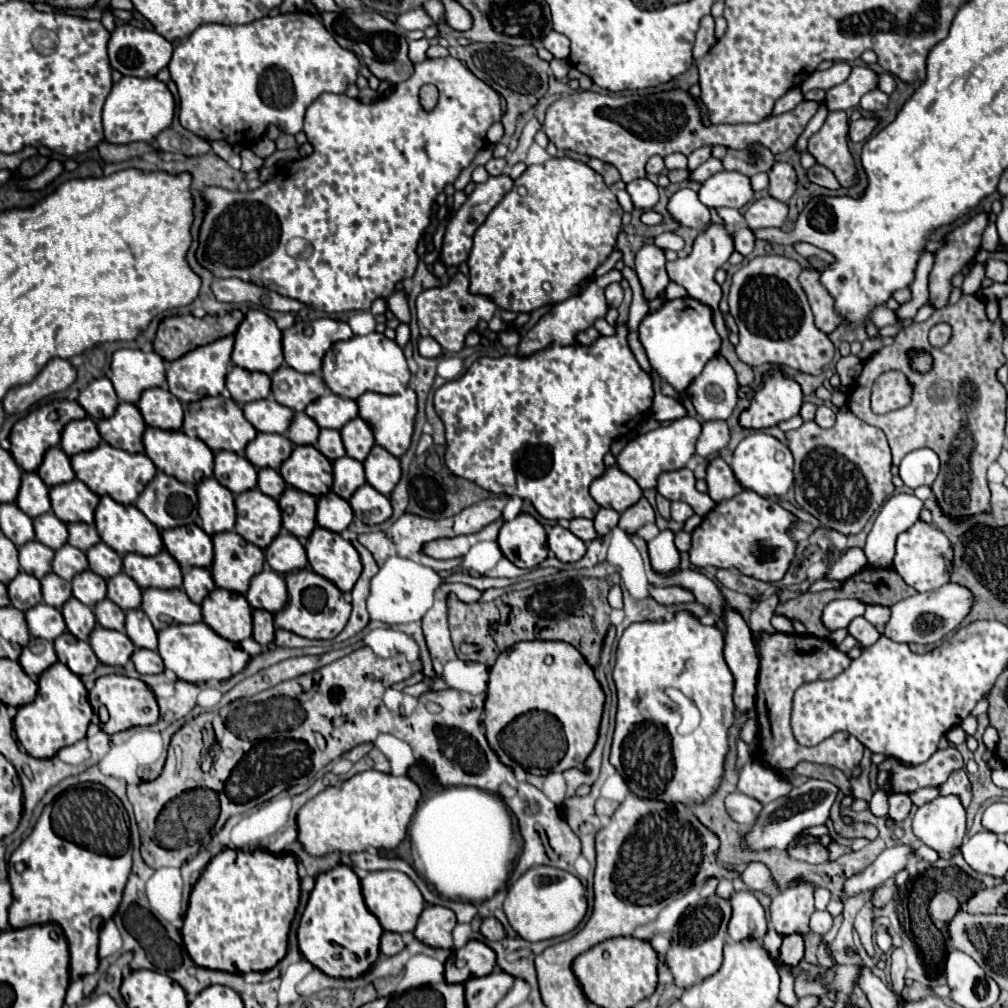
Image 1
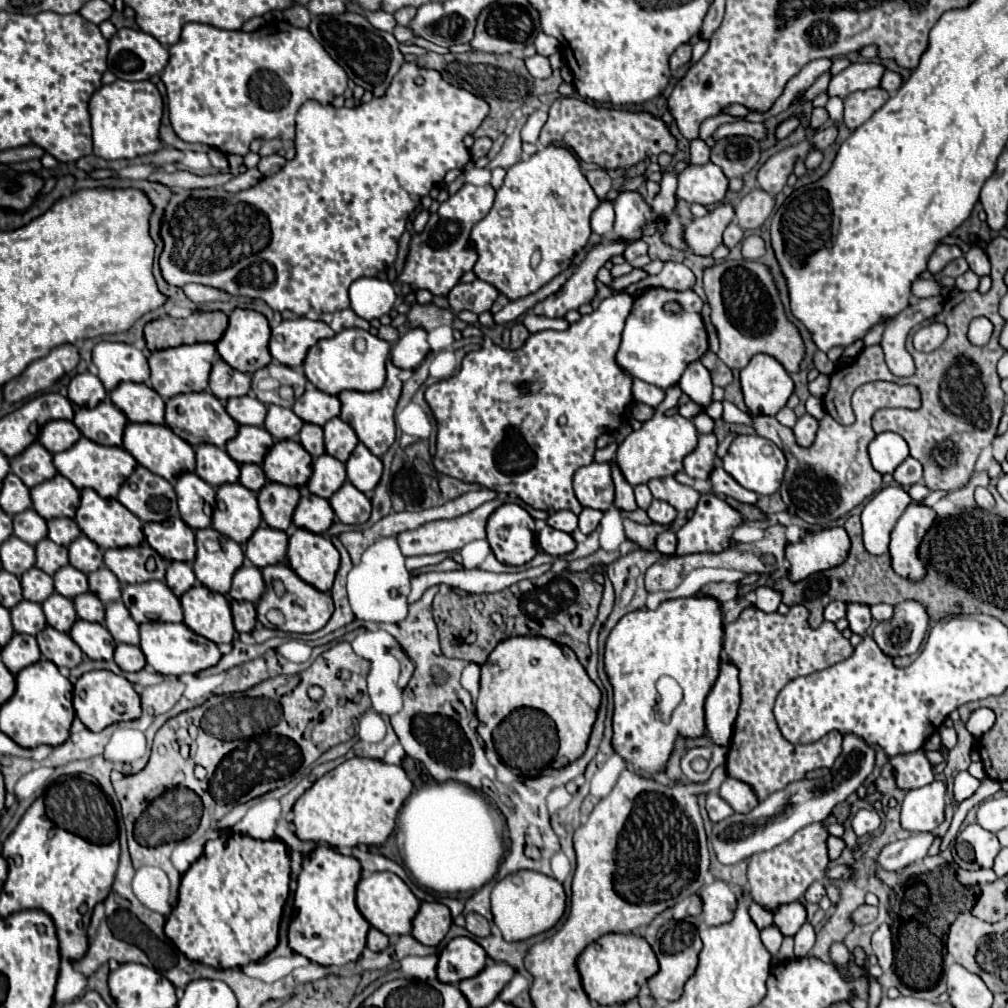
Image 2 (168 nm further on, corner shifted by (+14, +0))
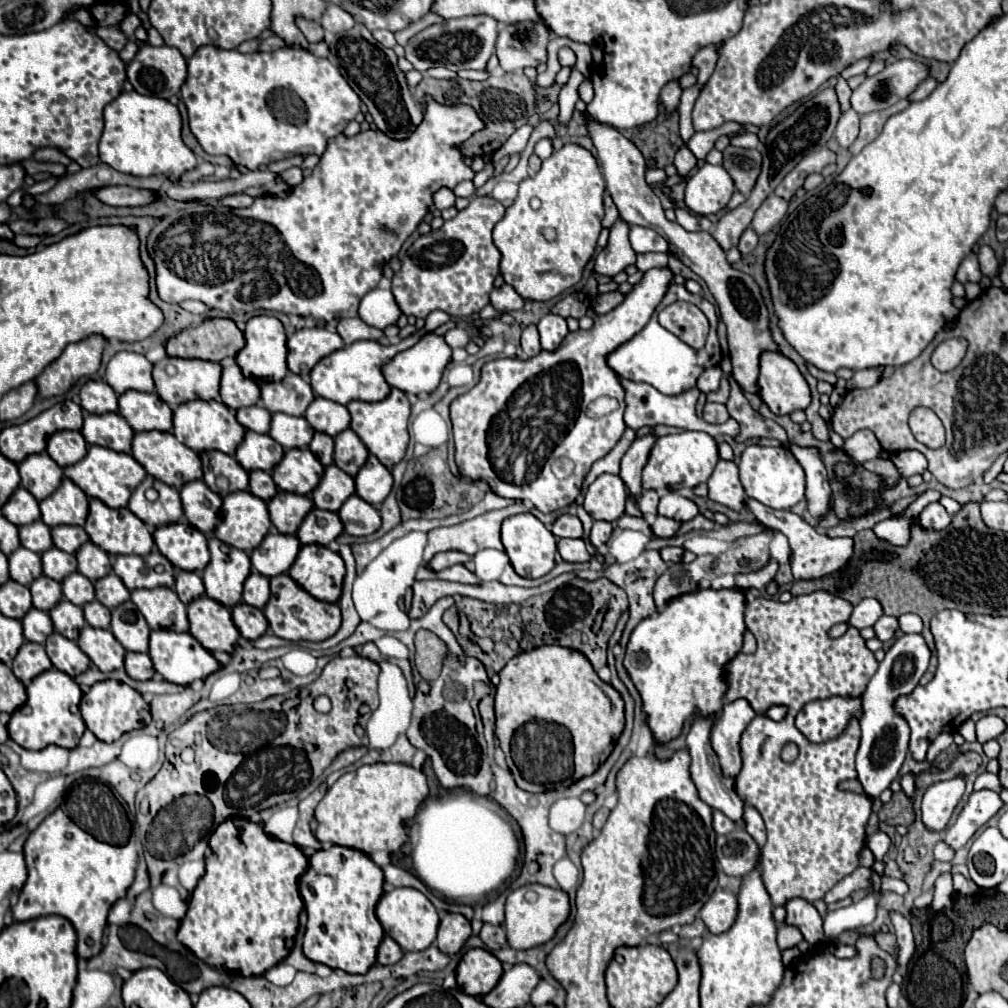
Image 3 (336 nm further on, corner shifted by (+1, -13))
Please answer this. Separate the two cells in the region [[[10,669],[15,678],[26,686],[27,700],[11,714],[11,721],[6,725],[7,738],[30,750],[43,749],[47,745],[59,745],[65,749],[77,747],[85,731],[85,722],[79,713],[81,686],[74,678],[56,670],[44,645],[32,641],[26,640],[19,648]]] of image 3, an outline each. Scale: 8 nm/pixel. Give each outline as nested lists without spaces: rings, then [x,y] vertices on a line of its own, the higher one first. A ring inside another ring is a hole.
[[[26,640],[13,658],[10,669],[15,678],[26,686],[37,675],[43,674],[43,671],[48,671],[52,667],[54,666],[45,652],[45,646]]]
[[[55,666],[43,671],[26,685],[27,700],[11,714],[11,721],[6,725],[7,738],[30,750],[43,749],[47,745],[59,745],[65,749],[77,747],[85,731],[85,722],[79,713],[81,690],[74,678],[56,670]]]

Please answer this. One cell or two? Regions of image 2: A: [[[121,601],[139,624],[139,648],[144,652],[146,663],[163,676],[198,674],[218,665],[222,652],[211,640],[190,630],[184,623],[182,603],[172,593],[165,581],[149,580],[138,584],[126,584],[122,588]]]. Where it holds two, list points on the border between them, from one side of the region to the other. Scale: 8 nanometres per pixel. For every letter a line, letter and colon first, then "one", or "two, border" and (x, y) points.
A: two, border (182, 623), (149, 621), (139, 625)

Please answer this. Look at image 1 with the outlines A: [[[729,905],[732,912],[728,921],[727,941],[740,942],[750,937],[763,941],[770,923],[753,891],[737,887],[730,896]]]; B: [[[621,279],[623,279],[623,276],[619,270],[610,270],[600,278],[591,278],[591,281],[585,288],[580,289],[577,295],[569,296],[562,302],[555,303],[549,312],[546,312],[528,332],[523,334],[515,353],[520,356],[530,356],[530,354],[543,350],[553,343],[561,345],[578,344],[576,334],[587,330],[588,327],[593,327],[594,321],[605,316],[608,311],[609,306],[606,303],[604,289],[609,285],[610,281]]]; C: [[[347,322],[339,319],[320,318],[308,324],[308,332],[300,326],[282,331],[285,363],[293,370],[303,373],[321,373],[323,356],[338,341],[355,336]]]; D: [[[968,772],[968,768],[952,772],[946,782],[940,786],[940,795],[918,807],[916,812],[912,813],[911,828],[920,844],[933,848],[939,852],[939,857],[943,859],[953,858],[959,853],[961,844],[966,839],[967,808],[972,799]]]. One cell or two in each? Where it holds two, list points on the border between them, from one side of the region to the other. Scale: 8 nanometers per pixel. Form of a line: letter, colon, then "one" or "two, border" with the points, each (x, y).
A: one
B: one
C: one
D: two, border (940, 795), (956, 794), (966, 809)

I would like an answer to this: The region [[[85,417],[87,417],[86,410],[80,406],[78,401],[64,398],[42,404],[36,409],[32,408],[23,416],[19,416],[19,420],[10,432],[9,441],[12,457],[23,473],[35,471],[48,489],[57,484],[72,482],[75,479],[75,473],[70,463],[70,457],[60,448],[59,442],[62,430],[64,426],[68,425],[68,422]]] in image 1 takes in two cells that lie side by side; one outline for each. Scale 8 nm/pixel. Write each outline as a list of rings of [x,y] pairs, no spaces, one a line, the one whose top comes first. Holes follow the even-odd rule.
[[[64,398],[42,404],[36,409],[32,408],[23,416],[19,416],[19,420],[14,424],[10,432],[9,441],[12,457],[23,470],[23,473],[34,472],[38,469],[46,450],[59,445],[62,430],[64,426],[68,425],[68,422],[85,417],[87,417],[86,410],[80,406],[78,401],[66,400]]]
[[[59,445],[48,448],[36,474],[42,478],[42,482],[49,488],[57,484],[65,484],[75,479],[75,473],[70,463],[70,457],[64,453]]]

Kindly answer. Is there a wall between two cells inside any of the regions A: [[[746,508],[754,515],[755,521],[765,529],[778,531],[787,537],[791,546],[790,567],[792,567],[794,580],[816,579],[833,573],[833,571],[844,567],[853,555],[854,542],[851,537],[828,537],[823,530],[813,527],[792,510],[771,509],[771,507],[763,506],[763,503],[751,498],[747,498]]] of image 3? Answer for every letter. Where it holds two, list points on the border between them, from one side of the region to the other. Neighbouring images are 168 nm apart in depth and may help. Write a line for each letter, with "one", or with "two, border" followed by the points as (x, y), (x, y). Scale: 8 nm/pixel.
A: one

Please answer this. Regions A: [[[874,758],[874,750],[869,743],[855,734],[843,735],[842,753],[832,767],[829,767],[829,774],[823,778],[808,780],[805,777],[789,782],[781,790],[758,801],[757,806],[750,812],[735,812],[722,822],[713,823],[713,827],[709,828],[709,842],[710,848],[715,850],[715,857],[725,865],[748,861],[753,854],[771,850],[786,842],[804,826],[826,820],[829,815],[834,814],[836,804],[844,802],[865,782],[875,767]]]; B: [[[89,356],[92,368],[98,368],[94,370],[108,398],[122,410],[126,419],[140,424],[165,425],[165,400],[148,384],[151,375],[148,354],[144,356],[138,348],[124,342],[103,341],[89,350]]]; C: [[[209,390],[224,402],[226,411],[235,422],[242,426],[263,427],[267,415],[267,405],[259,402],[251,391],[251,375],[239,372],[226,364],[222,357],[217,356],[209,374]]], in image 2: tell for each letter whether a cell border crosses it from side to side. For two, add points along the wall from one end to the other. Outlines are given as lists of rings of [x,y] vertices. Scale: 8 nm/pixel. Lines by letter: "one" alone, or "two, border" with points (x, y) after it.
A: one
B: two, border (147, 383), (122, 381), (108, 394)
C: two, border (251, 392), (241, 396), (229, 397), (224, 402)

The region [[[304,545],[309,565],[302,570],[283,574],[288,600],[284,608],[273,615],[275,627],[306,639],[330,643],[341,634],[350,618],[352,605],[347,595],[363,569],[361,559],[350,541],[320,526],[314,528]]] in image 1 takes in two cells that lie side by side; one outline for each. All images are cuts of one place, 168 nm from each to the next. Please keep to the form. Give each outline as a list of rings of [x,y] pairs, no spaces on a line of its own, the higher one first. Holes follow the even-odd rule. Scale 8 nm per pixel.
[[[320,526],[314,528],[304,545],[308,568],[330,580],[340,592],[349,595],[363,569],[354,545],[340,534]]]
[[[308,567],[287,572],[283,577],[288,591],[288,600],[284,608],[273,615],[275,627],[306,639],[332,642],[332,639],[338,637],[341,630],[346,627],[351,615],[352,605],[347,594],[340,592],[330,580],[326,580]]]

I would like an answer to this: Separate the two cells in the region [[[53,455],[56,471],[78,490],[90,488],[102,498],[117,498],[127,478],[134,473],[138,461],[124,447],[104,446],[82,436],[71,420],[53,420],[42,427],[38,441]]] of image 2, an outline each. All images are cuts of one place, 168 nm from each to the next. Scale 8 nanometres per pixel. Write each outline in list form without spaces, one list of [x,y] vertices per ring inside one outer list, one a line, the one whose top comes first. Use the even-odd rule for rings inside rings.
[[[53,420],[42,427],[37,442],[52,455],[68,450],[82,437],[82,433],[71,420]]]
[[[84,436],[80,437],[80,440],[68,450],[54,454],[53,461],[56,471],[70,480],[75,488],[78,490],[90,488],[102,498],[117,498],[127,478],[139,466],[138,461],[124,447],[96,444]]]

